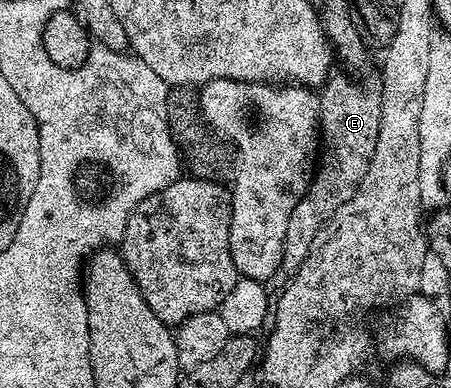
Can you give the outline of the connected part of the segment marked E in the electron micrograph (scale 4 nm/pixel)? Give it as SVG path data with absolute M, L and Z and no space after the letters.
M330 80L320 87L317 99L319 165L299 204L295 204L291 220L287 220L281 270L289 276L296 274L303 260L307 260L313 242L331 216L335 216L335 212L339 212L351 196L355 196L363 176L367 176L367 168L371 164L371 156L375 156L375 144L379 140L381 99L378 91L368 90L365 86L352 86L349 82L335 82Z

